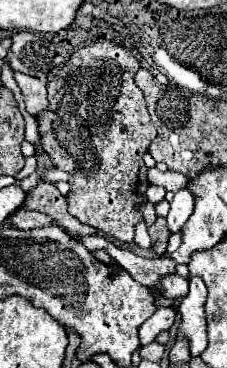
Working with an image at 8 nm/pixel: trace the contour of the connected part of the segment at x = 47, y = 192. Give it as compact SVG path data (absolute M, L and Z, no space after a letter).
M41 182L33 190L29 190L25 200L23 200L23 208L37 210L37 212L51 216L71 238L83 238L83 236L95 236L97 234L97 228L81 224L75 216L71 216L67 212L65 196L53 184Z

